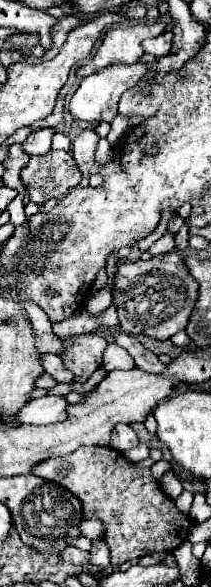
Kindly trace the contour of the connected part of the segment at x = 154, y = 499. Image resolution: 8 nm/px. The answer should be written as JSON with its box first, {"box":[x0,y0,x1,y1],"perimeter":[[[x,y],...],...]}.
{"box":[32,446,194,568],"perimeter":[[[82,446],[70,456],[38,464],[32,474],[72,492],[82,502],[84,520],[100,520],[106,526],[102,540],[110,548],[110,564],[114,568],[146,554],[176,550],[194,526],[194,520],[180,514],[174,500],[162,492],[150,468],[138,468],[114,448]]]}

